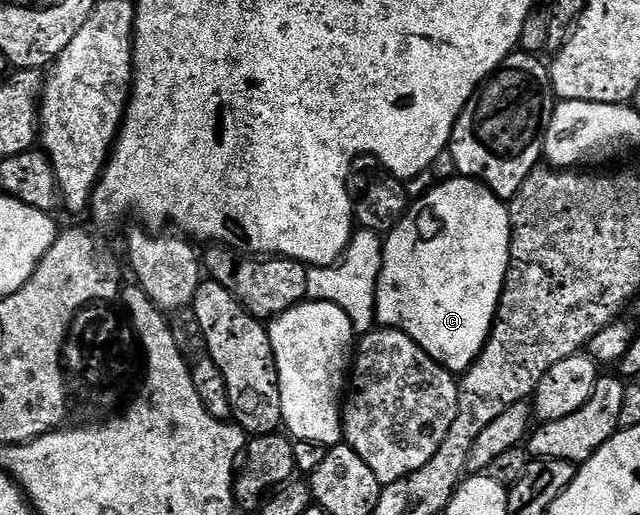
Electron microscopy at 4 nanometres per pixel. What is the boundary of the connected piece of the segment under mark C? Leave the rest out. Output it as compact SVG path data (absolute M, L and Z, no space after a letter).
M454 176L449 181L438 182L419 202L412 204L407 213L397 223L397 227L386 234L383 243L383 270L379 273L379 285L375 288L375 316L380 326L388 329L400 329L407 333L416 343L448 369L452 375L462 375L470 369L479 352L485 347L487 336L491 334L491 326L495 314L499 311L499 296L503 294L503 284L507 282L507 270L511 268L511 211L494 193L487 190L469 177Z

